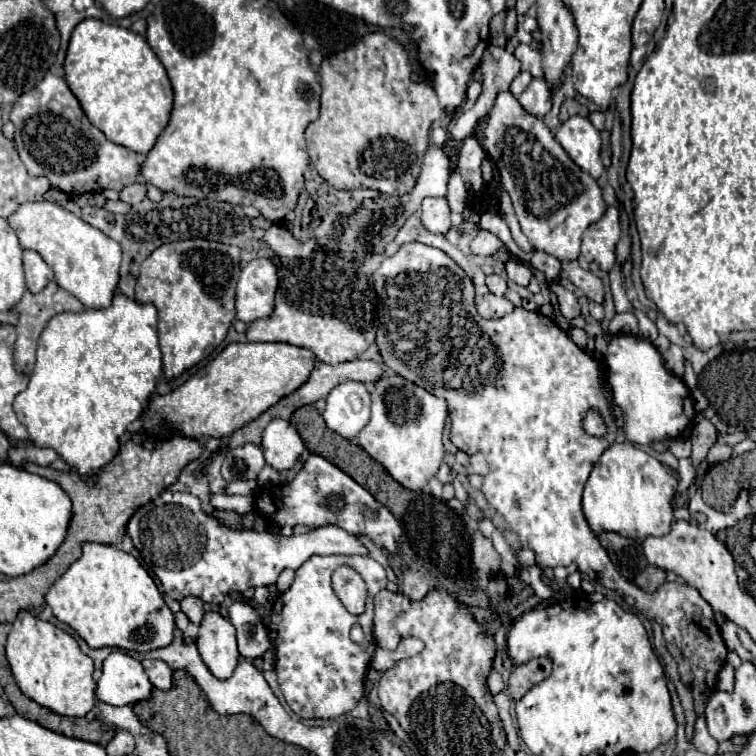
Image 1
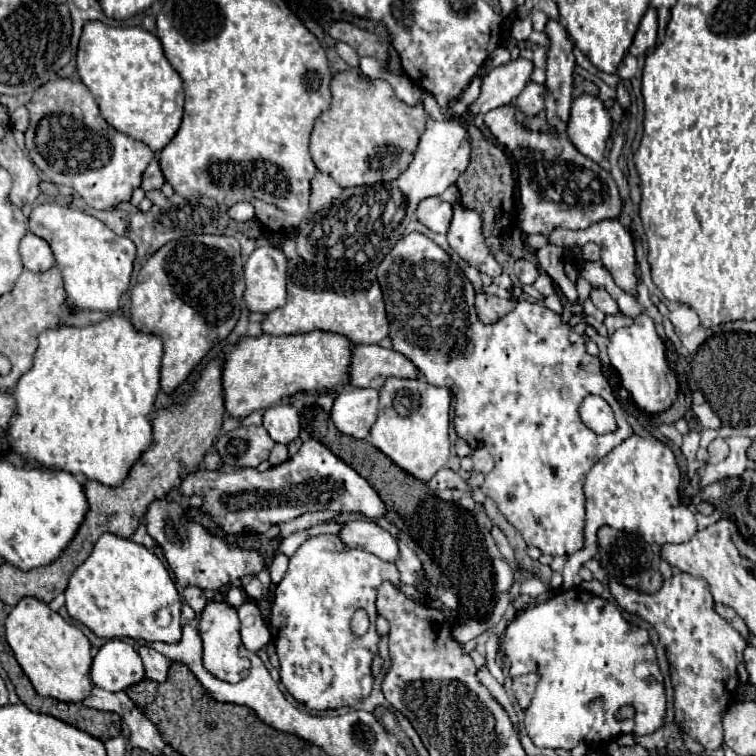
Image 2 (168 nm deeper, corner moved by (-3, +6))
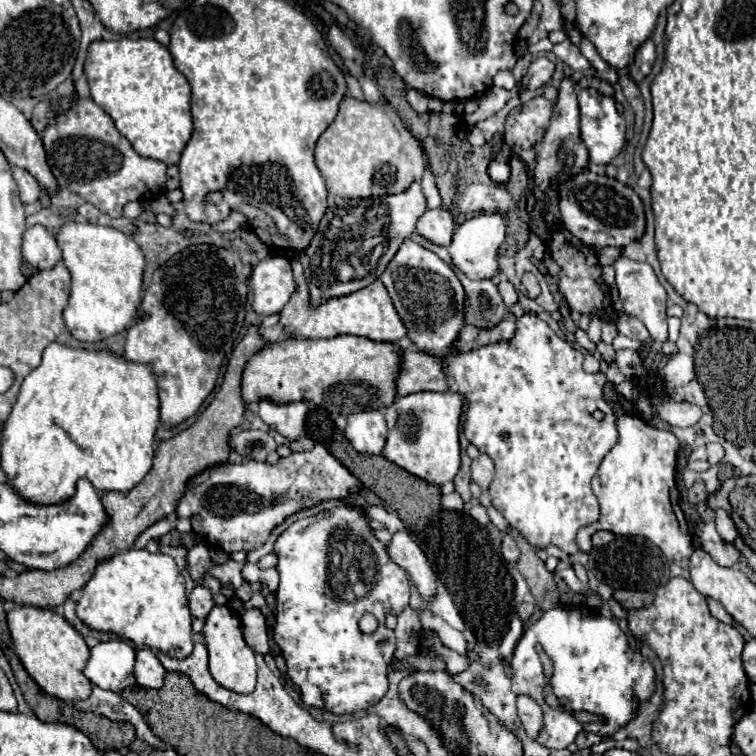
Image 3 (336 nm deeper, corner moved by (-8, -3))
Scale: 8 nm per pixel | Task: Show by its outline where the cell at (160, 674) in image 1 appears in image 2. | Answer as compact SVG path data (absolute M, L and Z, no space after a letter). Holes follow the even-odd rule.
M141 646L139 656L141 656L143 666L145 666L145 678L149 678L153 682L159 682L159 684L165 682L167 670L169 670L167 658L163 658L163 654L159 654L157 650L153 650L149 646Z

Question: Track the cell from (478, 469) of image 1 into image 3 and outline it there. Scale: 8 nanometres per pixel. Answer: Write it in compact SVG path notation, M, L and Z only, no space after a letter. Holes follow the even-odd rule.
M480 455L472 461L472 479L482 487L488 489L494 479L494 463L488 455Z

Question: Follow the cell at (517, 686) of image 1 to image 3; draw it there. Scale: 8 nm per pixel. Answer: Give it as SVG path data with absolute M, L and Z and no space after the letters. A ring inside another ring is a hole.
M518 695L518 717L520 717L528 737L536 739L536 735L540 733L540 727L542 727L542 709L540 709L540 705L528 695Z

